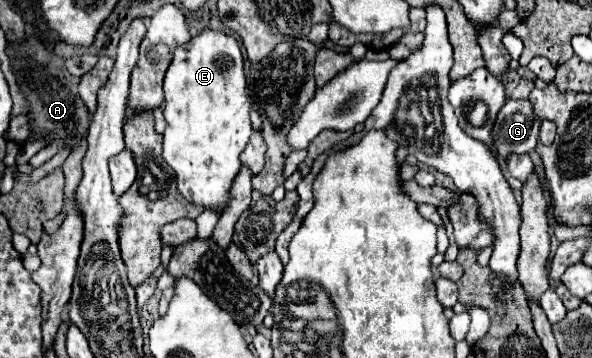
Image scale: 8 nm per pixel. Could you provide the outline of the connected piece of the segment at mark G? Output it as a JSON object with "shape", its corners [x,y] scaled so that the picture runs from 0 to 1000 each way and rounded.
{"shape":[[[892,274],[858,279],[851,302],[841,313],[838,346],[831,358],[834,408],[845,425],[845,441],[855,447],[861,425],[899,425],[909,402],[912,341],[916,335],[905,324]]]}

